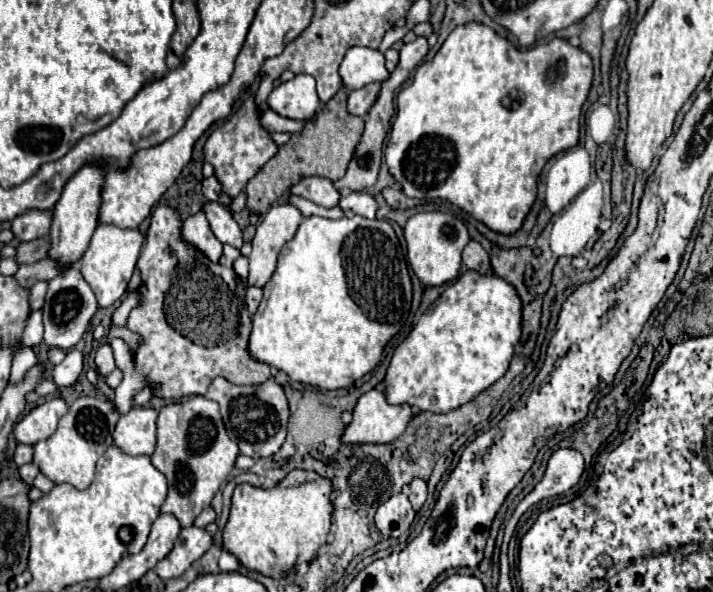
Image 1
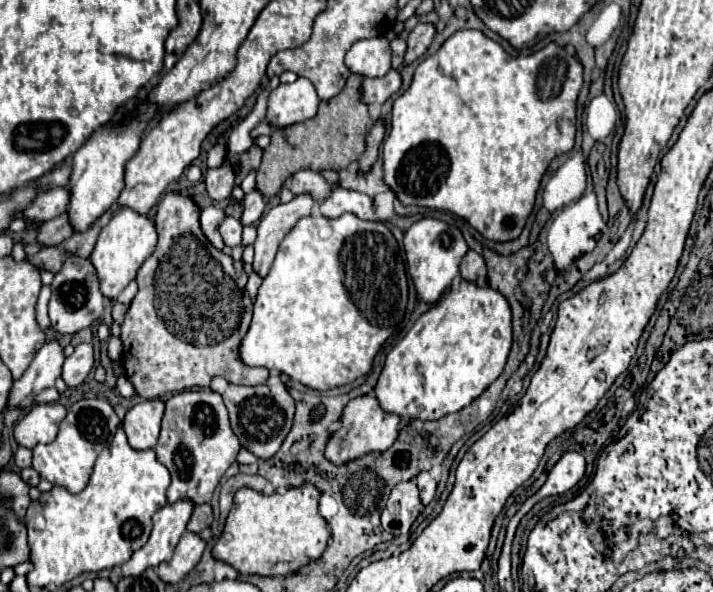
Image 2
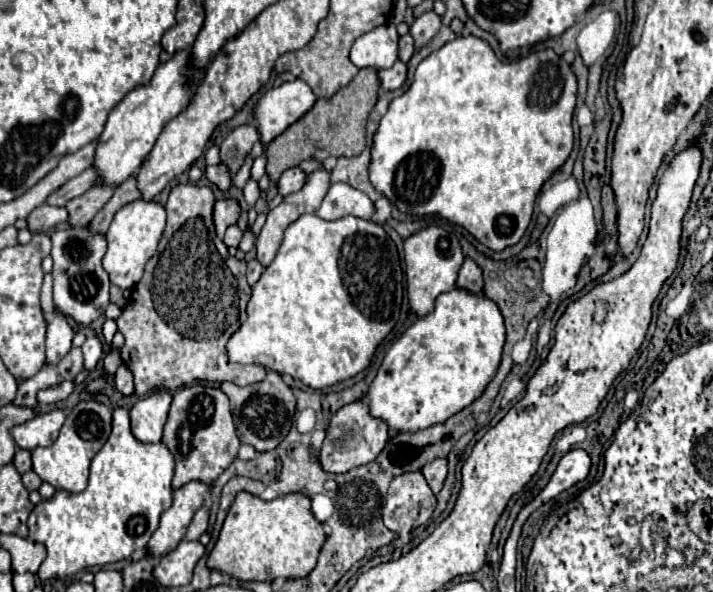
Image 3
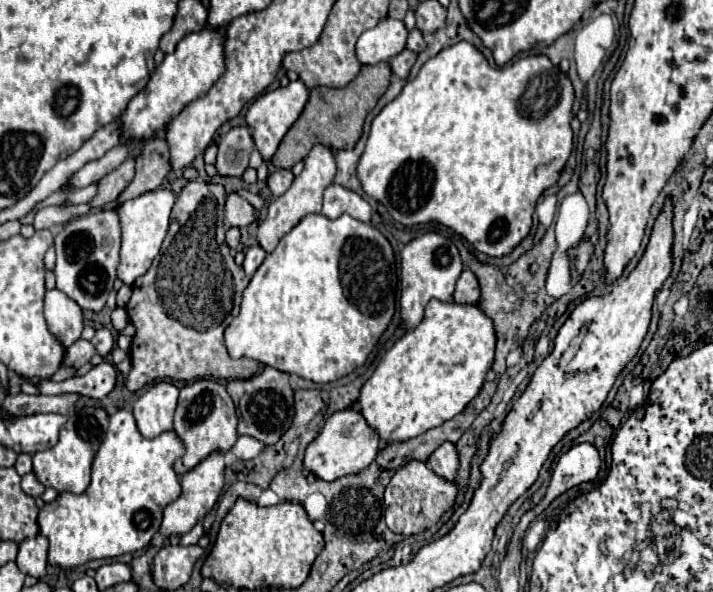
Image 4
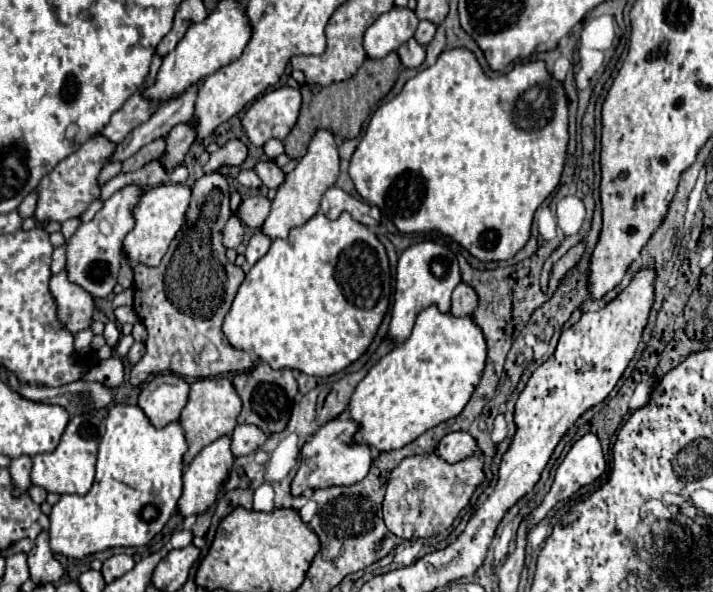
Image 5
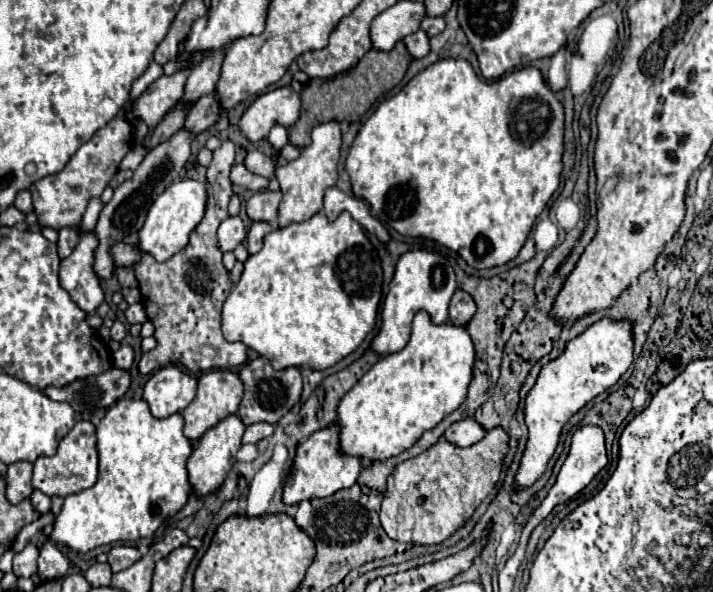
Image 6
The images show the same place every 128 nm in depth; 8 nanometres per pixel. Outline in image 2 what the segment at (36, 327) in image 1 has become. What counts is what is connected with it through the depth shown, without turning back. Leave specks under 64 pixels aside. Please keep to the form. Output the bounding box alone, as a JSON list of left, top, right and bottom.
[36,286,50,330]

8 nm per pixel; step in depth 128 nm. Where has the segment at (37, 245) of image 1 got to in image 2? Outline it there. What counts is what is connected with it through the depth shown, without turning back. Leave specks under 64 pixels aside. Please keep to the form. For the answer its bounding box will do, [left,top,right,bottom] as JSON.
[38,214,72,246]

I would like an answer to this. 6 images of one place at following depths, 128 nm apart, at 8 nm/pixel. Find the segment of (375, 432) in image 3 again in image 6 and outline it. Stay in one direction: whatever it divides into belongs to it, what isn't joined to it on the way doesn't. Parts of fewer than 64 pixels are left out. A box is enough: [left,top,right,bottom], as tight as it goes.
[282,424,362,504]

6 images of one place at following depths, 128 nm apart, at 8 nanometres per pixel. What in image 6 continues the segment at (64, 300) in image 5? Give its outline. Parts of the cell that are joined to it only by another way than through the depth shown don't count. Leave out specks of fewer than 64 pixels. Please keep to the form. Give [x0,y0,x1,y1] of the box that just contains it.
[58,232,104,314]

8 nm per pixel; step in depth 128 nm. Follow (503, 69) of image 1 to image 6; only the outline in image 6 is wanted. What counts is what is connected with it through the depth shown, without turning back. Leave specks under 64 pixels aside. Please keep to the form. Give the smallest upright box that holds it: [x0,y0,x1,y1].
[346,58,564,268]

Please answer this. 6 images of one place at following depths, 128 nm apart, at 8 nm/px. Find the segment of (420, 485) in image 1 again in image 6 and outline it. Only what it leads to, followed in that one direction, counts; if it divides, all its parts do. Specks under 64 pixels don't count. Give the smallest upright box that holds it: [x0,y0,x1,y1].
[444,418,486,448]

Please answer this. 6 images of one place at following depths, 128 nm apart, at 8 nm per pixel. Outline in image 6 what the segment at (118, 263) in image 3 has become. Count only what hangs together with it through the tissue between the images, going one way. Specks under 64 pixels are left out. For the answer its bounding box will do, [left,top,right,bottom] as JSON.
[138,178,206,262]

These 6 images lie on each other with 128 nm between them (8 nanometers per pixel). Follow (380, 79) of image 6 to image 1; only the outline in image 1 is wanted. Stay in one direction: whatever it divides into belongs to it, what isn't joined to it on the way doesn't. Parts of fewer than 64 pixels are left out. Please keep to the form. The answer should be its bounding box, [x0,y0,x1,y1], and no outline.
[246,88,364,216]

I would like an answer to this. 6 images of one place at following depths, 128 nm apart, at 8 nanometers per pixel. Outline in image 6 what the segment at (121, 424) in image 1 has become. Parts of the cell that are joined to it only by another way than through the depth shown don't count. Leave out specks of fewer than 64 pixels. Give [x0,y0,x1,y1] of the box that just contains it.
[144,366,196,418]

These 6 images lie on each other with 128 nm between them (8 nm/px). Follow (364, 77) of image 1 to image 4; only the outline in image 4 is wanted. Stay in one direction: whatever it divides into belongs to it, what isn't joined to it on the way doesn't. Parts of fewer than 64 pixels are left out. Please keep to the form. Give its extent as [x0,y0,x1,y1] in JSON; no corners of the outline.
[356,18,408,64]

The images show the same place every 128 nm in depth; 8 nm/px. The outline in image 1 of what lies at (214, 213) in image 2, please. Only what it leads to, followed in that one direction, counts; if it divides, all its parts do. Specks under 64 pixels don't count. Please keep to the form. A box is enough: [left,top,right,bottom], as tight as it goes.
[182,212,222,262]

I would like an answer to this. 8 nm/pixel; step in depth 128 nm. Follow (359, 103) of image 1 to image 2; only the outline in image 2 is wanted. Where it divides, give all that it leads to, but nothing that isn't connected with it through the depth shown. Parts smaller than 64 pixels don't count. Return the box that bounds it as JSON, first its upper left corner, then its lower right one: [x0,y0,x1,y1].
[360,70,400,106]

